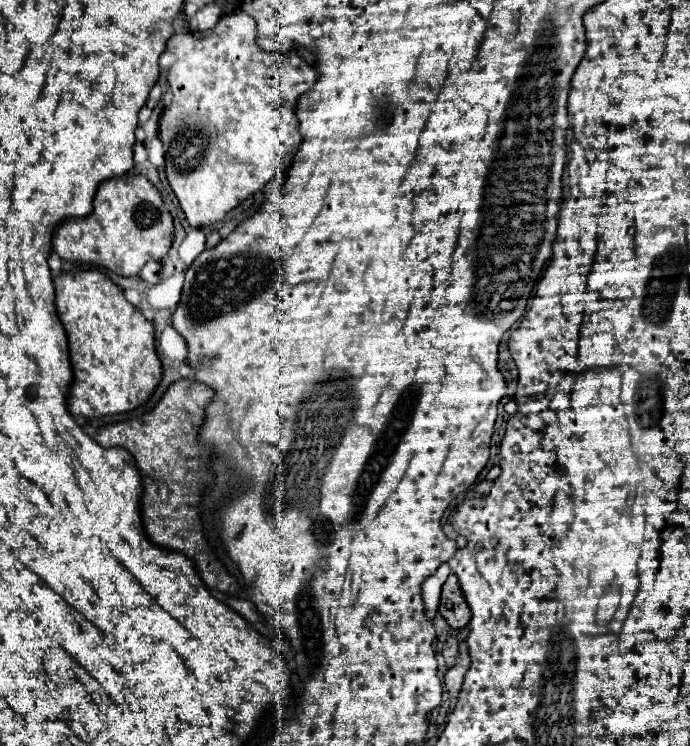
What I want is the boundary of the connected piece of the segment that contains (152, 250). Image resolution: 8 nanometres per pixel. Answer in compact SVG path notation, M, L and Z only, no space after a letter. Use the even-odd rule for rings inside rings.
M118 176L104 180L94 196L94 210L86 218L66 218L52 240L62 260L96 264L120 276L136 276L148 260L162 260L174 236L172 216L164 210L160 192L144 176Z

